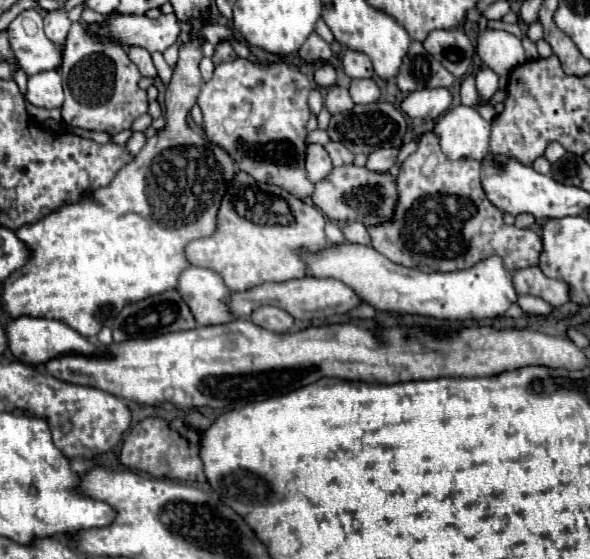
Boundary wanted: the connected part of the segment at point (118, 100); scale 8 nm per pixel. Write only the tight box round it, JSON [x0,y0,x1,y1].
[60,22,148,134]

